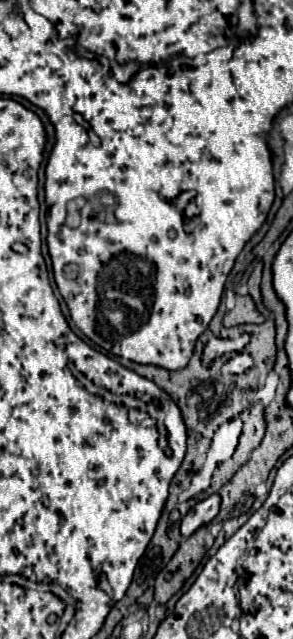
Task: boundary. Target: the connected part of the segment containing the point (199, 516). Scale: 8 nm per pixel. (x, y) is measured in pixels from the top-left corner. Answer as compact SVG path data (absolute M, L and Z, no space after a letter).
M211 494L209 498L197 502L197 504L187 512L187 516L183 518L183 522L181 522L181 534L187 538L187 536L191 536L197 528L209 524L209 522L217 516L219 504L221 504L221 496L219 496L219 494Z

